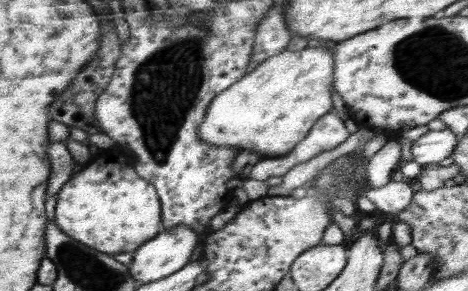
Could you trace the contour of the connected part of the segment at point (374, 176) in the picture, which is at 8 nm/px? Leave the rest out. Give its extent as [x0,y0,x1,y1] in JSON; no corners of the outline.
[366,141,400,188]

